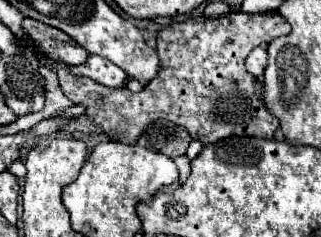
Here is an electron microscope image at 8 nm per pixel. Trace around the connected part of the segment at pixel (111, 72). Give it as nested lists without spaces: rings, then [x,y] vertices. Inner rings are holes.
[[[90,54],[88,60],[80,66],[70,68],[74,76],[84,76],[84,78],[92,78],[94,82],[106,86],[106,88],[120,88],[126,80],[126,72],[120,70],[118,66],[114,66],[110,60],[102,58],[102,56],[94,56]]]

